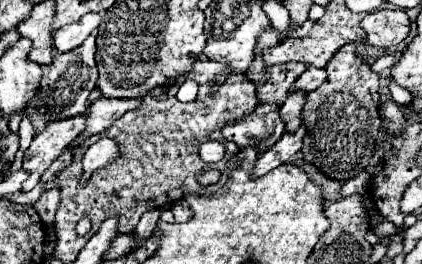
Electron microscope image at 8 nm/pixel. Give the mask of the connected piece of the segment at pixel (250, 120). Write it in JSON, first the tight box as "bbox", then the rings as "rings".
{"bbox":[222,104,284,154],"rings":[[[260,104],[240,124],[226,126],[222,130],[222,134],[228,140],[236,142],[238,148],[256,146],[262,154],[270,148],[270,144],[274,146],[280,140],[280,136],[284,134],[284,122],[280,120],[278,110],[280,110],[280,106],[276,106],[276,104]]]}

